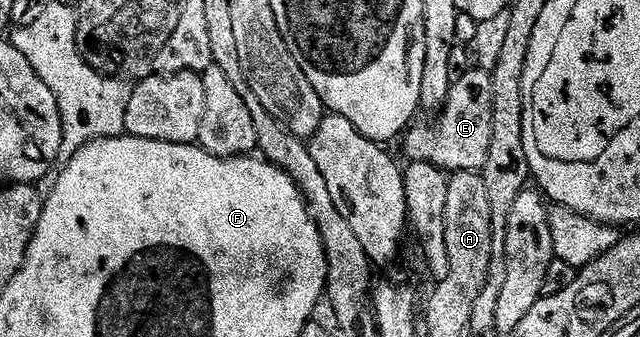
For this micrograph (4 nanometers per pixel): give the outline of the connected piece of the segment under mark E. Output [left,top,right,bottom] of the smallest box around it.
[404,66,494,172]

